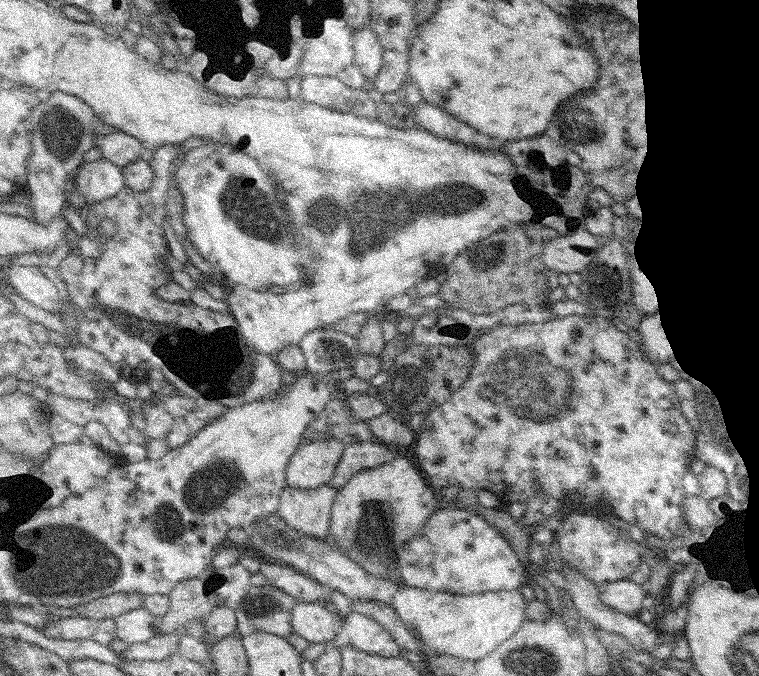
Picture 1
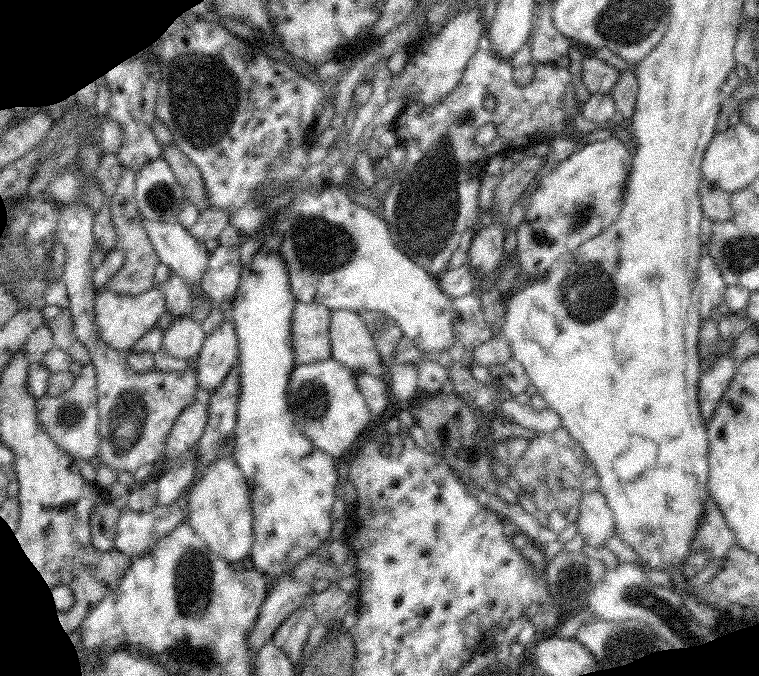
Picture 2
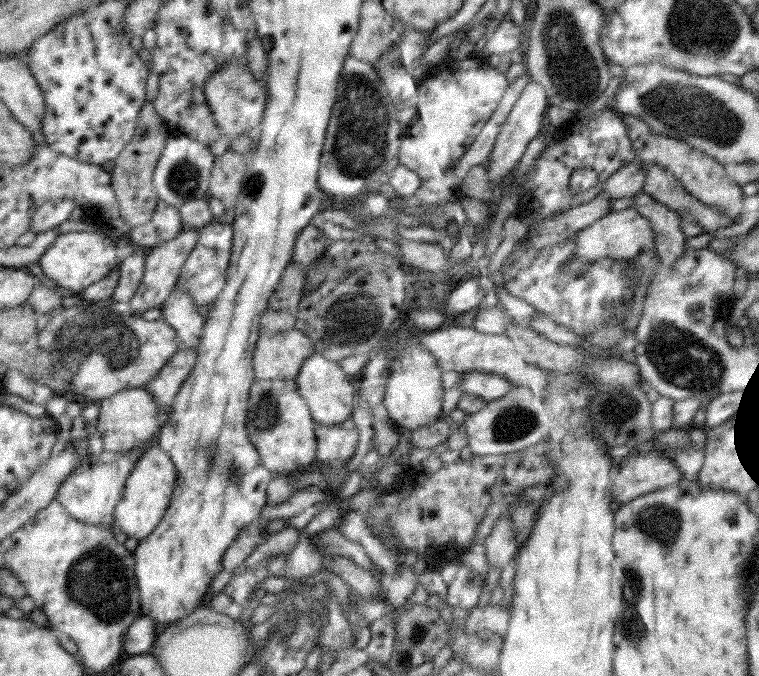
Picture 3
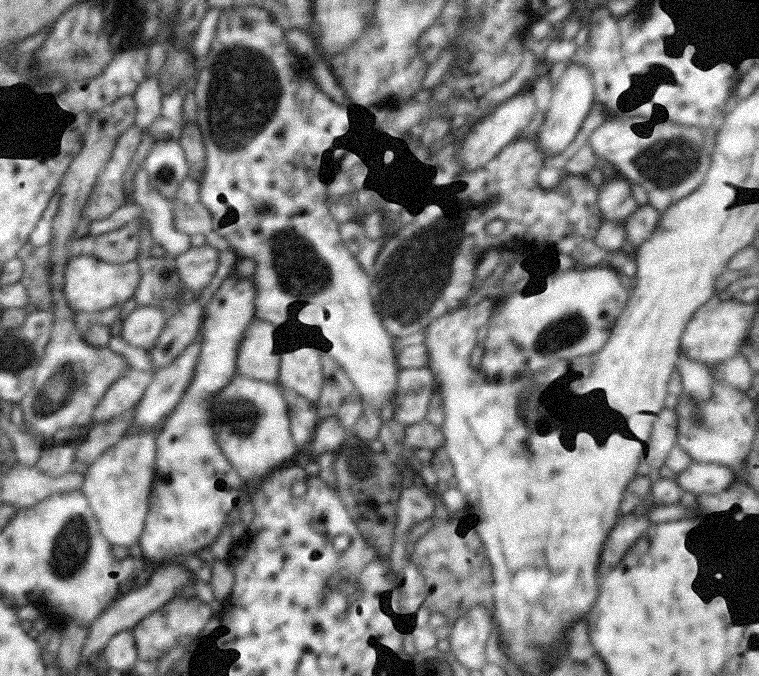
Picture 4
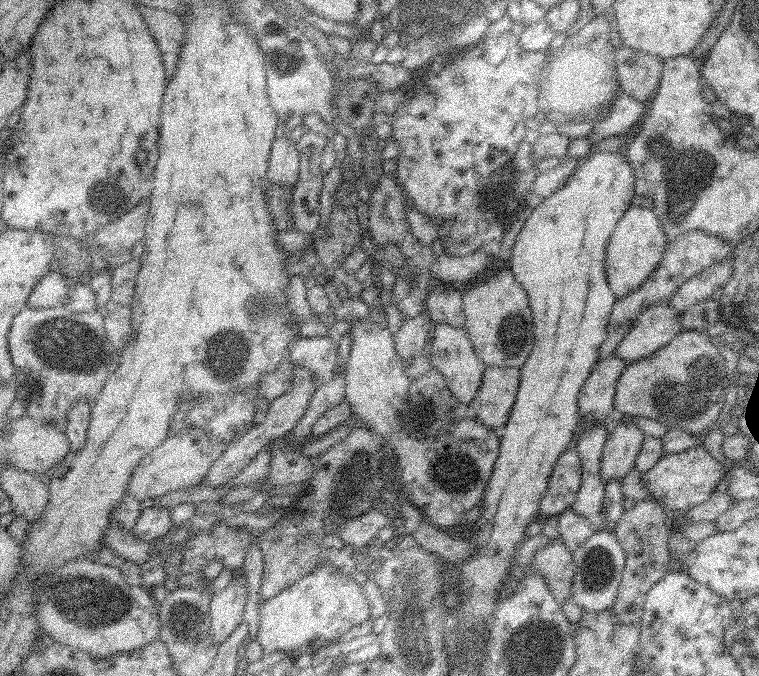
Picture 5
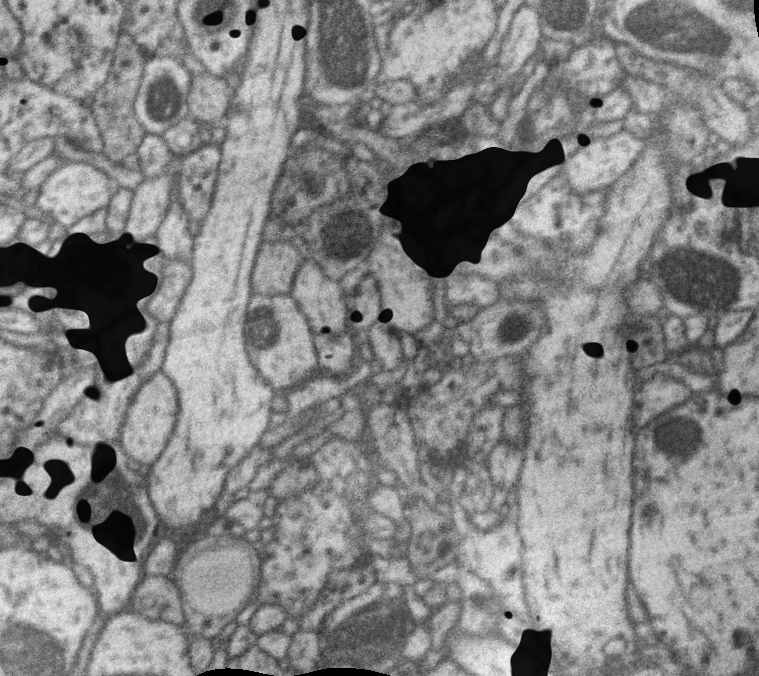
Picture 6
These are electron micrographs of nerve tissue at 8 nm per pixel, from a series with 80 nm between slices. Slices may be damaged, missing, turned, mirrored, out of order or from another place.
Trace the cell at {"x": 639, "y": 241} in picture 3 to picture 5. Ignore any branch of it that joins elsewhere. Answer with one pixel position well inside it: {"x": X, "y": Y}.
{"x": 181, "y": 460}

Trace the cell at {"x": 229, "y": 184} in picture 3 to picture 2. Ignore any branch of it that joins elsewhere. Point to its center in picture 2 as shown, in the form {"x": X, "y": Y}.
{"x": 190, "y": 177}

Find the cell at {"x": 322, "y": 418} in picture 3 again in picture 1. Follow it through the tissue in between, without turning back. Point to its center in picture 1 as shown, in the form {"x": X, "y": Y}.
{"x": 312, "y": 465}

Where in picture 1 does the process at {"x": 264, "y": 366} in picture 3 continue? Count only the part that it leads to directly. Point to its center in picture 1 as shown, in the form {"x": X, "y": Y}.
{"x": 308, "y": 510}

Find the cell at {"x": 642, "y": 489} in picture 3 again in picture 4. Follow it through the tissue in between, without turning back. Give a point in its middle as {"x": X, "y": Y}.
{"x": 629, "y": 528}

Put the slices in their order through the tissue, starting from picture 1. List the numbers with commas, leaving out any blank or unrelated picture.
1, 4, 2, 5, 6, 3

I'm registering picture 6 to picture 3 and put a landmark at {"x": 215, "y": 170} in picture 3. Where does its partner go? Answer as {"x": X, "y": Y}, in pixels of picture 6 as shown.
{"x": 199, "y": 93}

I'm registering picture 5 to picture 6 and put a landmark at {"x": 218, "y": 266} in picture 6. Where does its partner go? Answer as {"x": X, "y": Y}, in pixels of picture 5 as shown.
{"x": 552, "y": 394}

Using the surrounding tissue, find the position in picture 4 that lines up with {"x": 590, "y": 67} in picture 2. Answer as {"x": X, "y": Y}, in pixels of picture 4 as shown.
{"x": 616, "y": 196}

